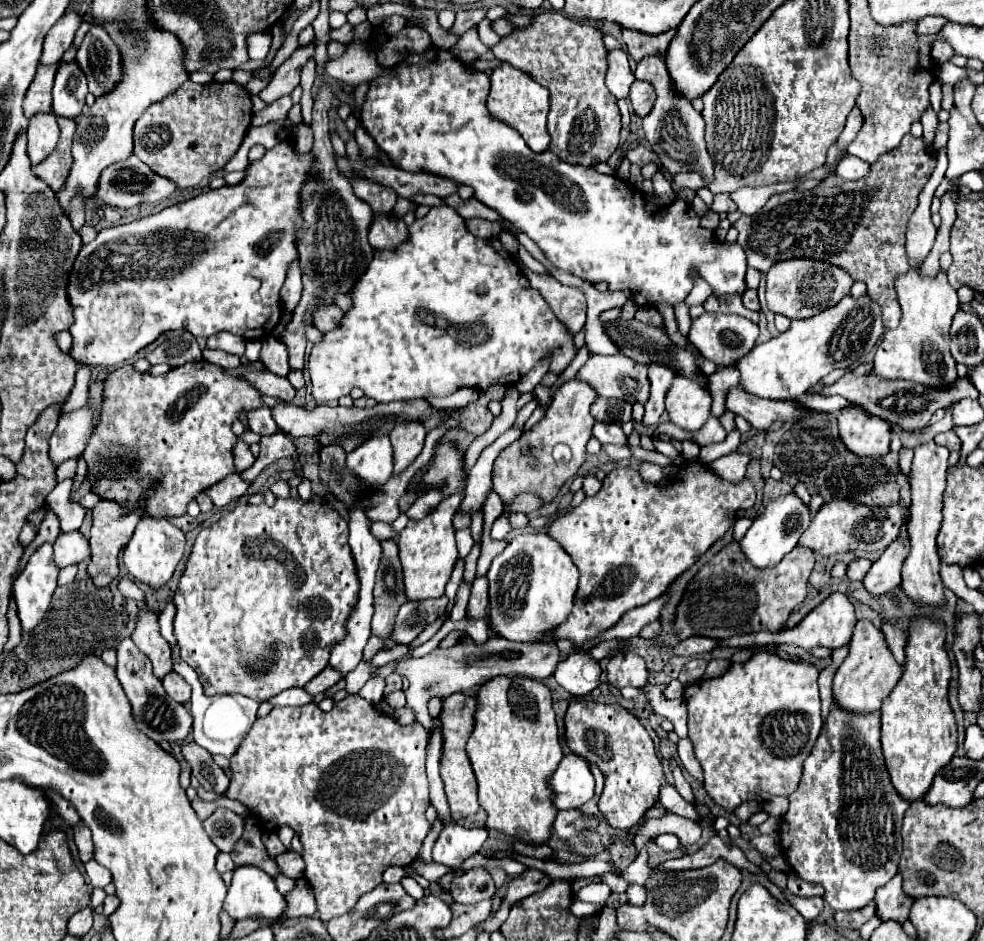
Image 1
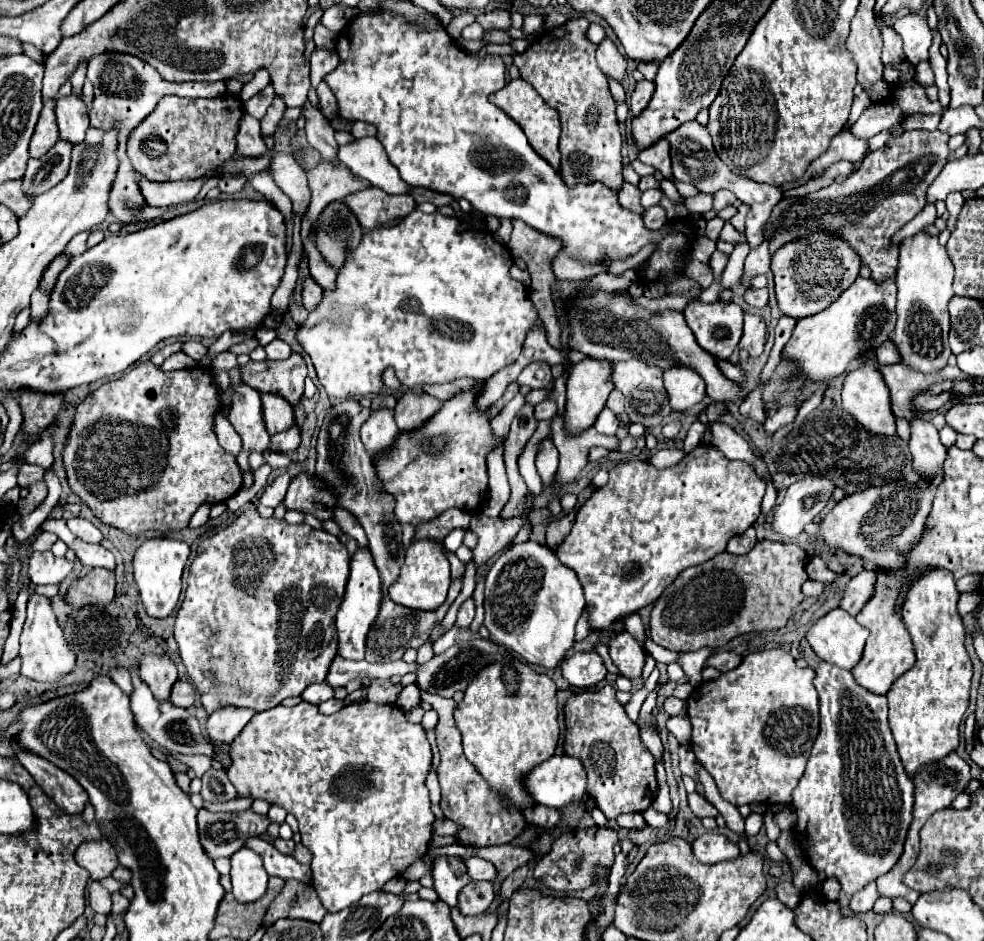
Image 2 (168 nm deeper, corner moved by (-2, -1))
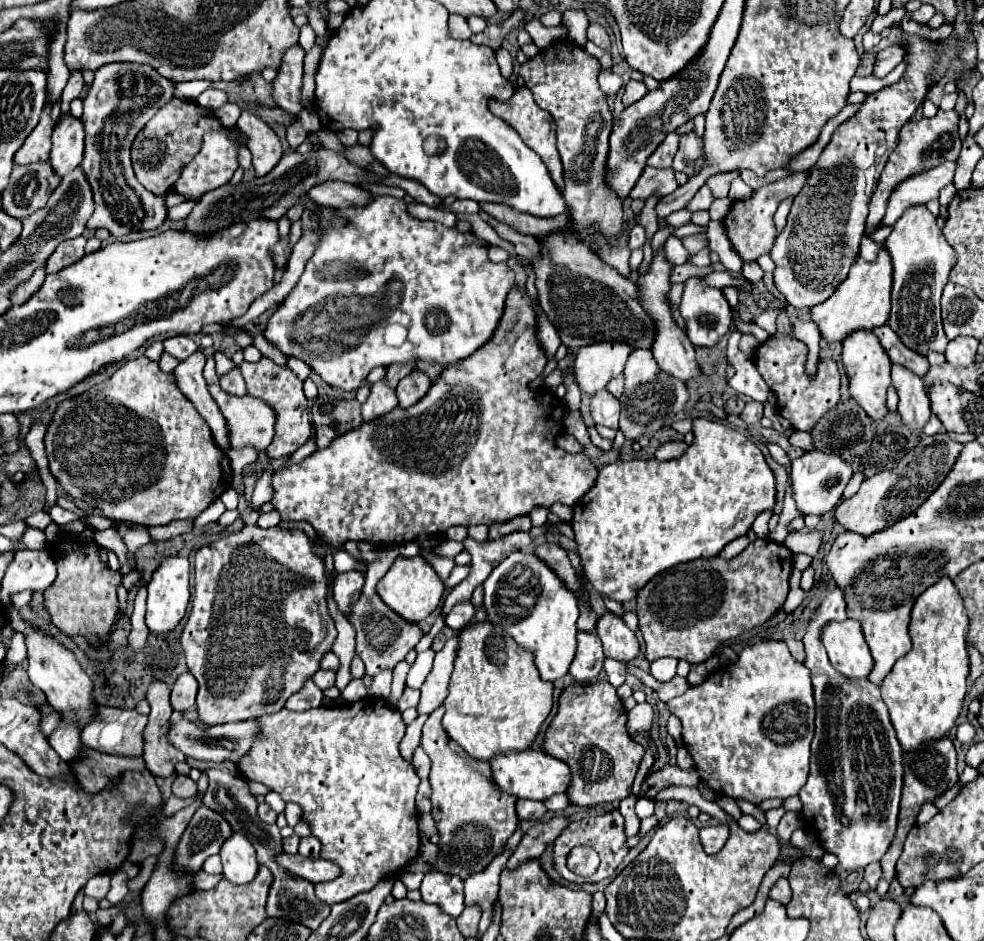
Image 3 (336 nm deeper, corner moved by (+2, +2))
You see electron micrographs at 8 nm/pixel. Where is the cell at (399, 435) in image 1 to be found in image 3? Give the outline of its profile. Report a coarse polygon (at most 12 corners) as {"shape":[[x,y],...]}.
{"shape":[[417,369],[397,385],[399,407],[427,395],[431,381]]}

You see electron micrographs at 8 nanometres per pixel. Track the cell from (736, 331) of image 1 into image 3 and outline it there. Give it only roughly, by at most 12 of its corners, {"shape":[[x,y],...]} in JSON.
{"shape":[[685,281],[681,317],[689,341],[715,347],[731,331],[721,289]]}

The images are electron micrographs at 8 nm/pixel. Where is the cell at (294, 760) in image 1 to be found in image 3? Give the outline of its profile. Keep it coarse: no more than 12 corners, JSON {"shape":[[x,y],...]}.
{"shape":[[385,699],[281,709],[237,771],[303,809],[327,905],[419,855]]}

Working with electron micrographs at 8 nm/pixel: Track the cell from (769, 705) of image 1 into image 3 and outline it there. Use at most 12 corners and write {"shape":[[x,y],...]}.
{"shape":[[745,647],[667,703],[703,781],[761,803],[809,775],[809,669]]}

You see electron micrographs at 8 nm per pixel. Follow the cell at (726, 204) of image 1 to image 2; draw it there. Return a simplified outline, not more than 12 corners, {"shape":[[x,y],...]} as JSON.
{"shape":[[719,190],[713,194],[713,208],[707,212],[715,218],[717,210],[731,206],[737,198],[733,192]]}

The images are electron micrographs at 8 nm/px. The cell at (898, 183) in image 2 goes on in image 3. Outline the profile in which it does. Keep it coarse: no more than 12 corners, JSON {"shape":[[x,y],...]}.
{"shape":[[955,111],[903,125],[871,195],[865,237],[901,181],[959,157]]}

